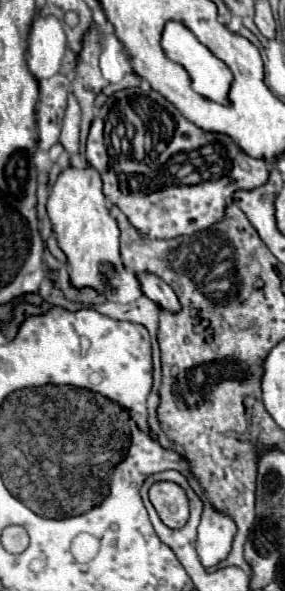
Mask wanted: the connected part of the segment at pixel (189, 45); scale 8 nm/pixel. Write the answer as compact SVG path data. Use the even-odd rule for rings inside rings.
M167 22L165 24L165 30L163 30L163 38L161 38L161 48L165 50L167 58L181 64L189 78L191 78L191 88L201 94L203 98L207 100L213 100L213 102L219 102L219 104L225 104L229 106L229 88L231 88L231 82L233 82L233 74L231 70L227 68L227 64L219 58L215 58L215 54L211 54L211 50L207 50L207 46L203 46L195 34L191 34L191 30L187 30L187 26L183 26L183 22Z

